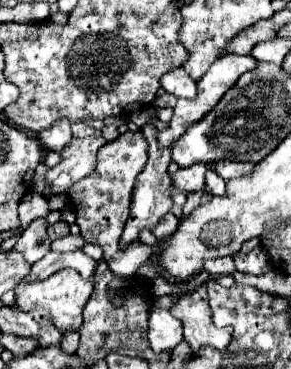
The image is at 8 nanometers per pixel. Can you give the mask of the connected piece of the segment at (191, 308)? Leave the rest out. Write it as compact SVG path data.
M199 286L195 292L179 296L171 308L171 314L183 322L183 338L193 348L193 352L201 350L203 346L213 346L217 350L225 350L229 346L231 330L217 328L213 324L205 286Z

